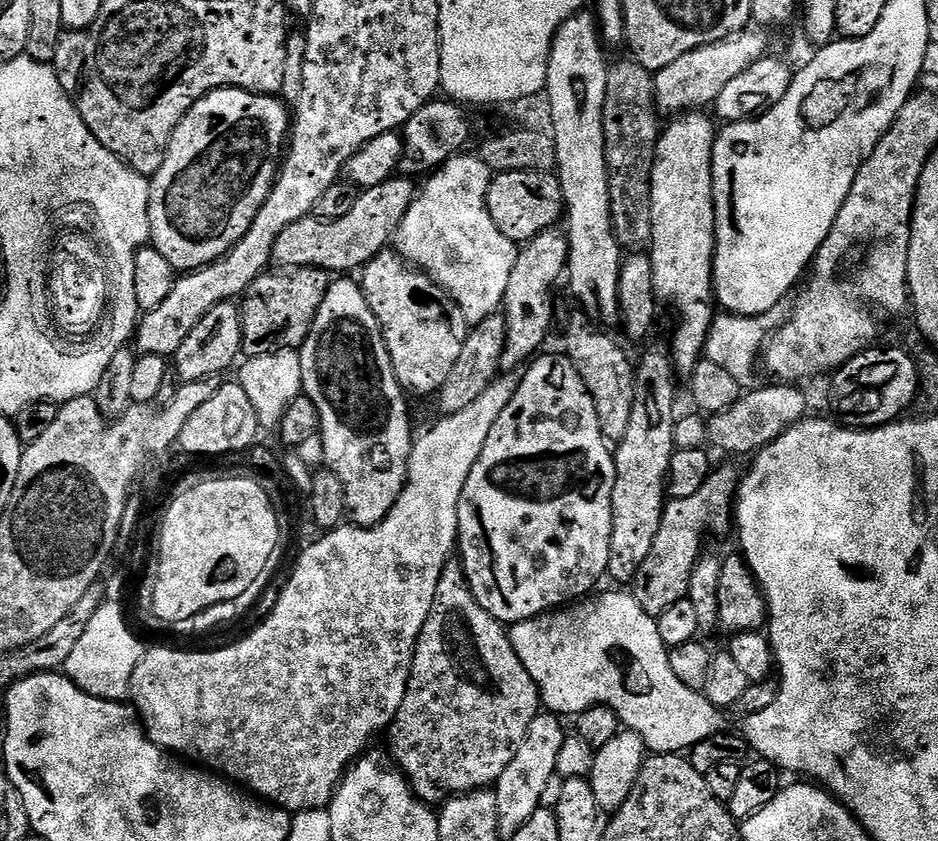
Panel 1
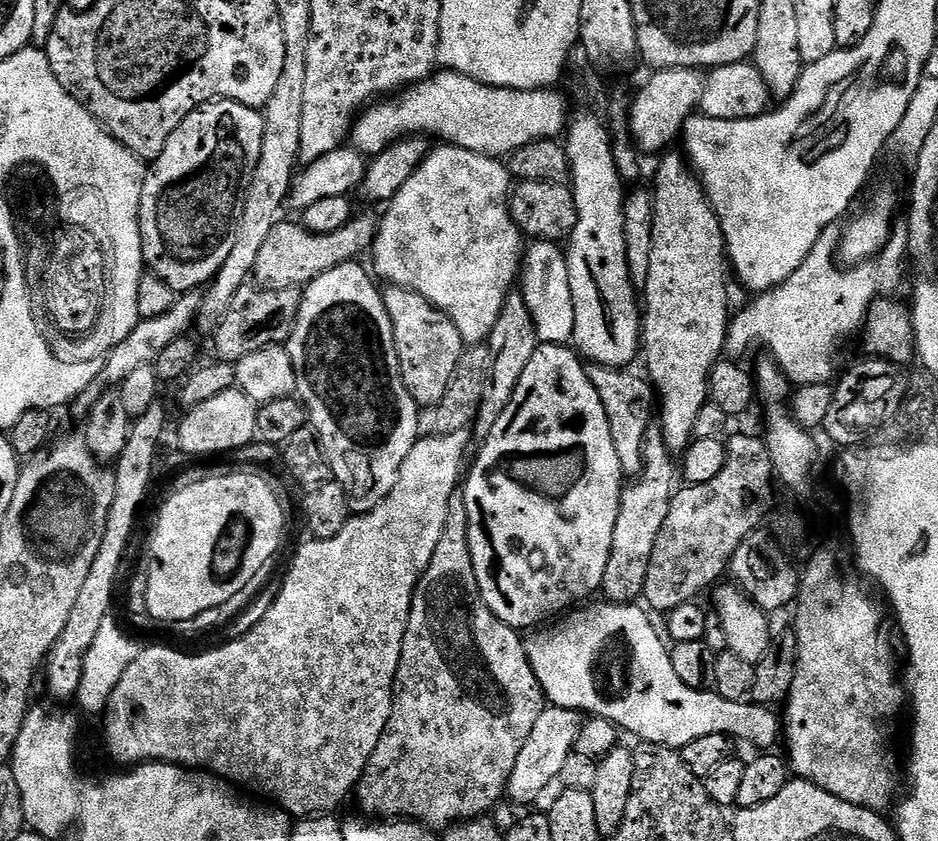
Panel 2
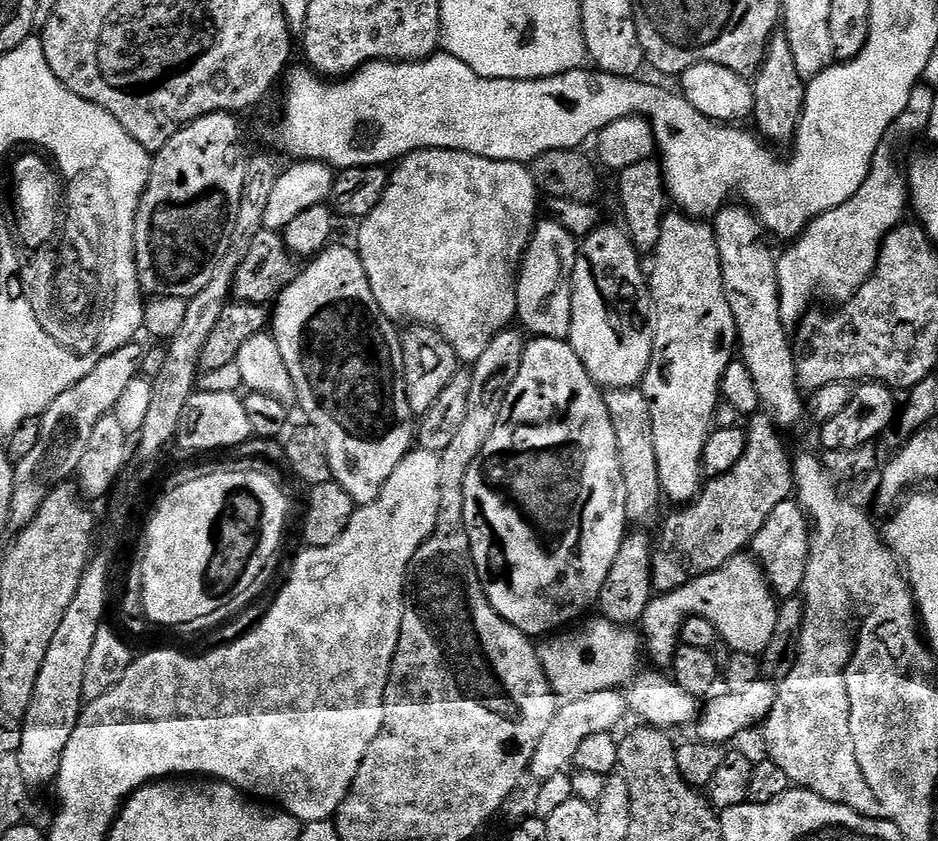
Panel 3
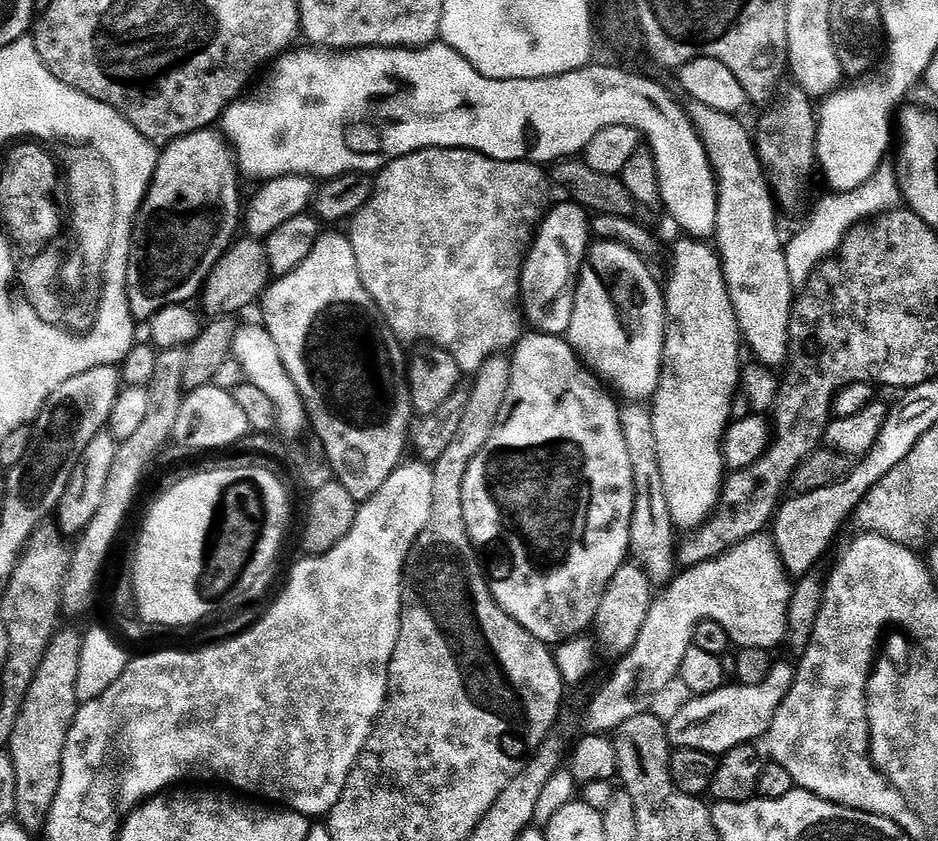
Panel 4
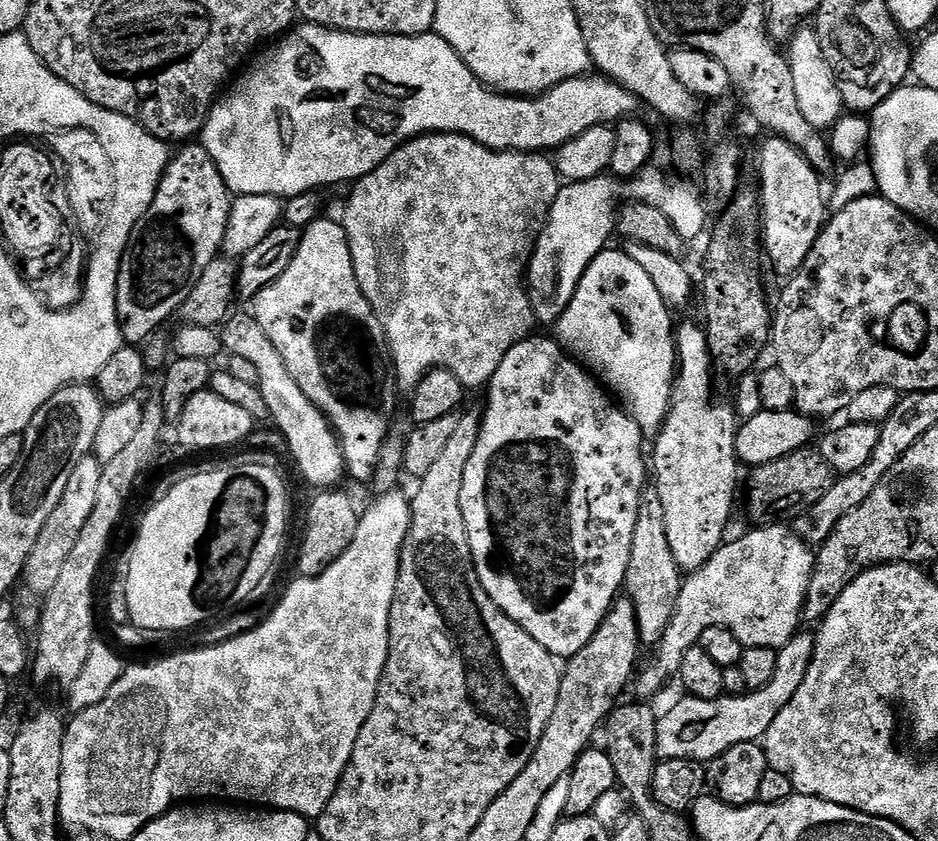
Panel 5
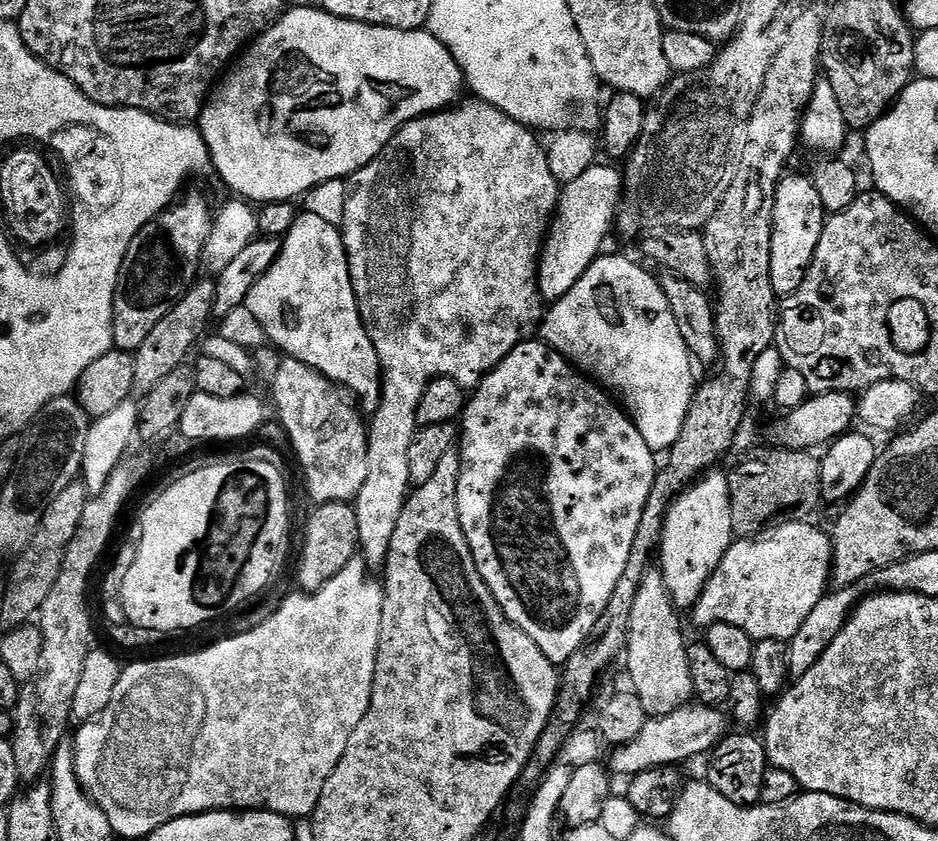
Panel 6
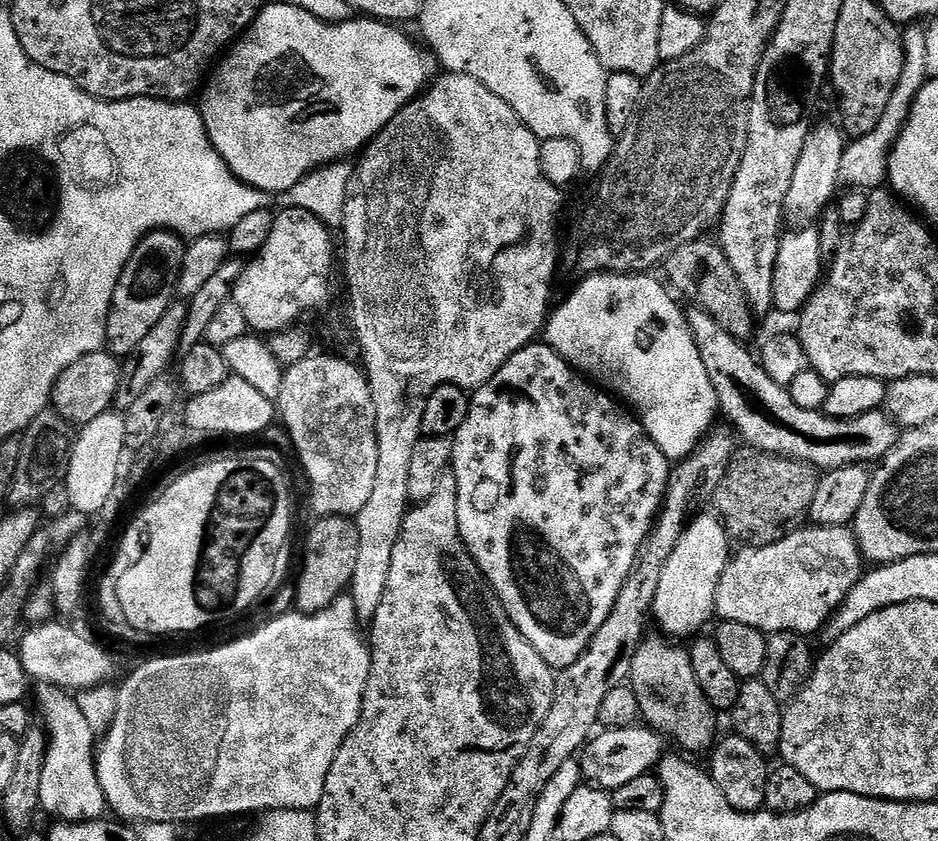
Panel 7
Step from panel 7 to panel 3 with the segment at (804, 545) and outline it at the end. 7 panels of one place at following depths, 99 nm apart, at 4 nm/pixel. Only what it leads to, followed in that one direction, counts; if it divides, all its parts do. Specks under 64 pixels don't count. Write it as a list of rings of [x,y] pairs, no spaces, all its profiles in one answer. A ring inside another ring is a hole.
[[[751,555],[735,556],[718,570],[695,576],[686,586],[673,592],[653,595],[642,621],[642,648],[656,664],[671,665],[672,655],[680,644],[680,627],[692,616],[714,622],[716,635],[729,644],[732,652],[759,657],[770,646],[776,629],[777,597],[768,584],[763,568]],[[620,690],[595,692],[586,696],[577,696],[561,703],[554,714],[554,722],[542,734],[538,742],[538,750],[534,750],[534,758],[530,769],[531,779],[543,782],[554,778],[554,774],[565,771],[571,765],[574,754],[578,754],[578,746],[591,738],[593,734],[615,733],[616,727],[624,720],[624,715],[629,715],[630,704],[625,693]]]

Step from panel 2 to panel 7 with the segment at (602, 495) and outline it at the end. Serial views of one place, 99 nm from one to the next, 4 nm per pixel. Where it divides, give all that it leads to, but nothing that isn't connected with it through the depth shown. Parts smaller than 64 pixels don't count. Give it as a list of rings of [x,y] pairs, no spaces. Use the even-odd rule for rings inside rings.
[[[533,342],[514,353],[482,387],[471,393],[470,399],[470,414],[466,414],[466,422],[462,422],[452,440],[450,470],[458,478],[460,536],[488,585],[496,591],[506,614],[512,619],[512,625],[523,634],[526,642],[530,642],[530,646],[534,646],[534,650],[538,650],[538,654],[542,654],[542,658],[553,670],[565,668],[578,662],[594,634],[598,634],[602,622],[606,622],[610,610],[614,610],[614,602],[618,602],[618,594],[636,564],[652,525],[656,523],[656,516],[664,505],[668,475],[672,472],[673,465],[666,454],[658,450],[650,434],[646,434],[639,419],[627,407],[621,406],[603,388],[568,365],[544,342]]]

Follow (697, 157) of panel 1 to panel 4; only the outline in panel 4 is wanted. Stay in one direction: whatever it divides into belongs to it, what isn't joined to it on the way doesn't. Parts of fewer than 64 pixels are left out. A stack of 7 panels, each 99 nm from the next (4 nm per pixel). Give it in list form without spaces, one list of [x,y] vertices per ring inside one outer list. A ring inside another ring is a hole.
[[[680,240],[676,244],[676,257],[672,260],[672,273],[668,276],[668,288],[664,292],[664,315],[666,327],[664,330],[664,361],[658,378],[658,386],[650,401],[650,411],[654,422],[654,439],[658,446],[658,466],[662,469],[662,490],[666,490],[666,506],[670,506],[670,518],[677,529],[697,530],[703,527],[720,501],[720,490],[726,479],[726,465],[724,463],[724,433],[732,420],[732,401],[741,383],[742,361],[740,362],[740,348],[742,352],[742,337],[740,327],[734,314],[734,306],[730,302],[730,294],[726,286],[724,268],[720,264],[720,257],[715,247],[699,244],[696,240]]]

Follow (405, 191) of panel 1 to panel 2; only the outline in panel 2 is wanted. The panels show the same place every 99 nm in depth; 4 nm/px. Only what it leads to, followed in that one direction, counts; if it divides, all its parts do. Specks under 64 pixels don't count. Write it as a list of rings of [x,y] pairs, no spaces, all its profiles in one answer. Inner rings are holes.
[[[353,215],[352,221],[342,230],[334,230],[332,234],[314,234],[306,230],[303,223],[287,224],[281,222],[270,230],[270,238],[258,250],[258,262],[252,267],[255,283],[270,290],[286,290],[306,286],[314,278],[326,274],[326,270],[334,270],[339,264],[351,264],[360,255],[371,249],[376,240],[377,217]]]

